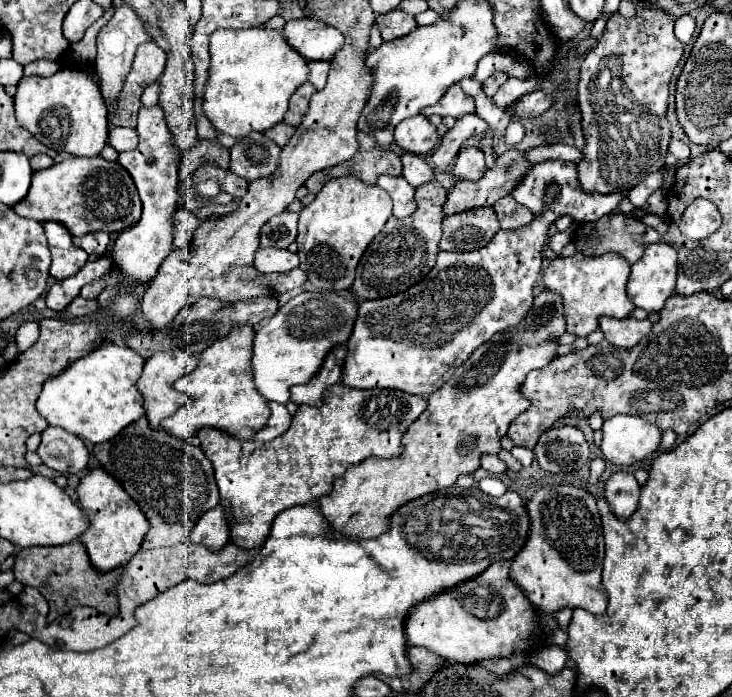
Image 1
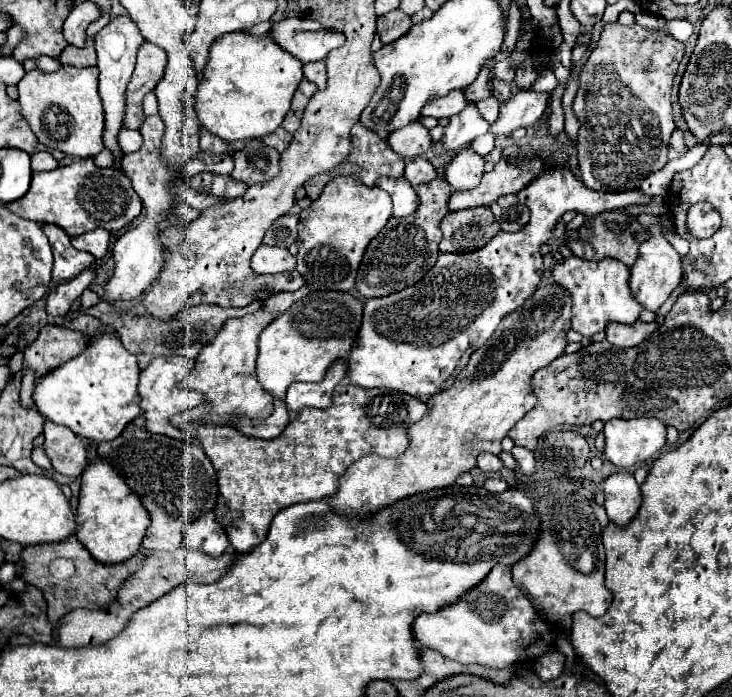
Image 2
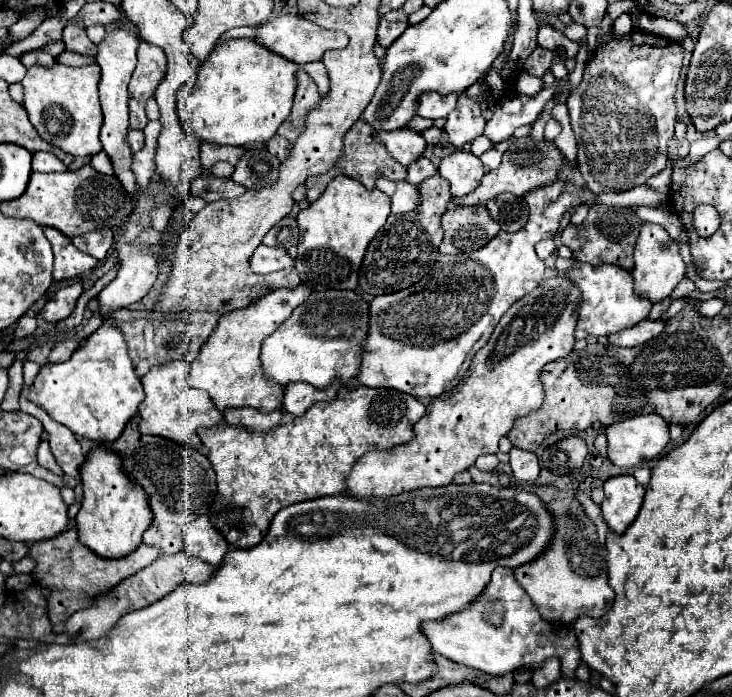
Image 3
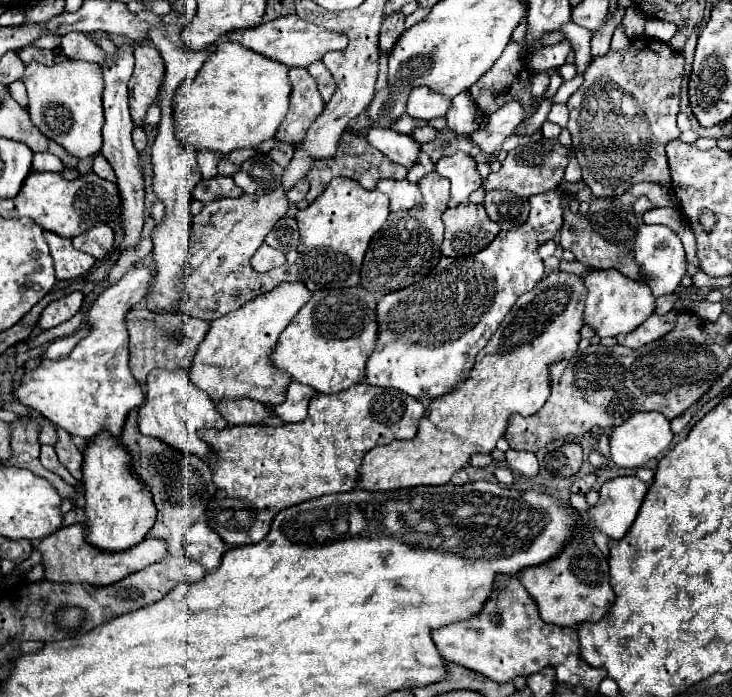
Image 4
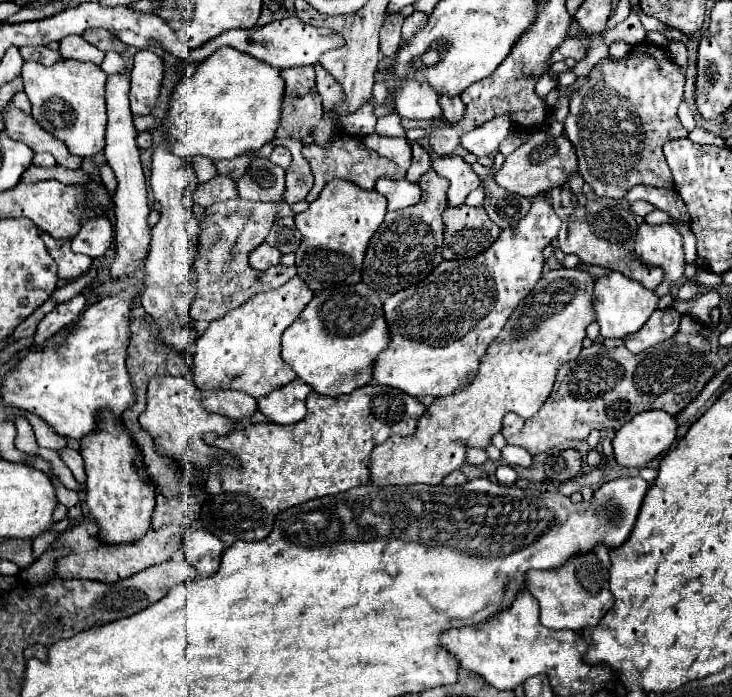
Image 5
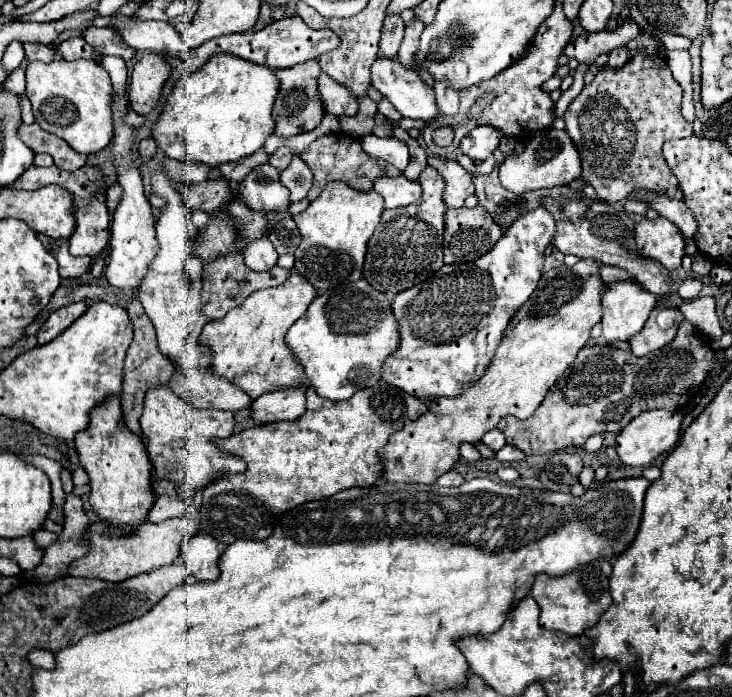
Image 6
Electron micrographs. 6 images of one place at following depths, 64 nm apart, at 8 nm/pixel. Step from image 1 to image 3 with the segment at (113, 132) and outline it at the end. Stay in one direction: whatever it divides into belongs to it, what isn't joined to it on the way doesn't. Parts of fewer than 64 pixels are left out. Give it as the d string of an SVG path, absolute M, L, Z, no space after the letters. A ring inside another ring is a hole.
M128 130L128 146L132 148L132 152L138 152L144 146L142 130Z

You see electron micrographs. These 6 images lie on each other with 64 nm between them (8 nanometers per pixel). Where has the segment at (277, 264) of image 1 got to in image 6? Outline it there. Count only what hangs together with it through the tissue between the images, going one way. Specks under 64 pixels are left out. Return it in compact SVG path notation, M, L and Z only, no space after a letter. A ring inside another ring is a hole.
M264 236L260 240L254 240L254 244L248 244L244 248L244 262L250 270L262 272L262 270L270 270L276 266L278 254L276 248L272 248L272 242Z

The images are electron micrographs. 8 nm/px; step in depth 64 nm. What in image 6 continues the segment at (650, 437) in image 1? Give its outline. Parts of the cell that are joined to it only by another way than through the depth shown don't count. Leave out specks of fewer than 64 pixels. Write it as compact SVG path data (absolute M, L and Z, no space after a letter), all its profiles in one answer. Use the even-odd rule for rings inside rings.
M648 410L636 416L620 434L616 436L616 452L626 466L650 466L660 454L668 452L678 436L680 436L682 412L664 412L664 410Z

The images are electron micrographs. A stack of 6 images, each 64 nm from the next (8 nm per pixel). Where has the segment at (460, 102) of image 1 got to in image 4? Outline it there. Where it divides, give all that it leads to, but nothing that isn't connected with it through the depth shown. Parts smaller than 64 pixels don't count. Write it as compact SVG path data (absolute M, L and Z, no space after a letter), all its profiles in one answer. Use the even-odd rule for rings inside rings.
M414 88L412 96L408 98L406 114L412 118L432 120L438 116L446 116L450 106L452 106L452 100L446 96L440 96L438 92L432 92L430 88Z

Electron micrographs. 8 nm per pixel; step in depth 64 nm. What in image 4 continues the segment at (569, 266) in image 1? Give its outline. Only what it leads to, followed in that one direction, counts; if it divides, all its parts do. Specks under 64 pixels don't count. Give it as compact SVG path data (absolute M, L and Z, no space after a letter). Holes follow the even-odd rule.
M610 268L610 270L588 270L582 274L584 286L586 286L586 308L584 308L584 322L586 326L594 328L594 332L604 336L618 336L628 334L636 330L644 320L648 320L654 314L654 296L640 284L638 280L632 280L624 276L622 272Z

